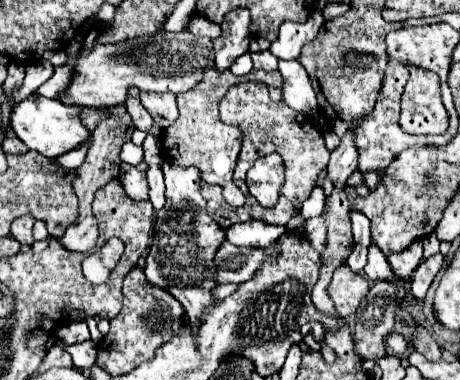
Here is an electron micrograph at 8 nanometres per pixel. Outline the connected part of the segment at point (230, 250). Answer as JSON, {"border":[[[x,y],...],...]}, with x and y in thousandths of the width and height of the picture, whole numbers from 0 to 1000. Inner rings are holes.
{"border":[[[496,632],[470,658],[470,742],[474,747],[522,747],[552,726],[574,684],[600,684],[604,658],[591,653],[530,653],[509,647]]]}

